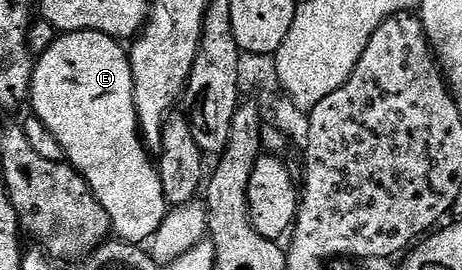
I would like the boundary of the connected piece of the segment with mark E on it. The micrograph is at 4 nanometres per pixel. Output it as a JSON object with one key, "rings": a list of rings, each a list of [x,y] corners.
{"rings":[[[74,32],[73,34],[60,34],[54,44],[50,44],[50,48],[45,54],[39,55],[35,59],[34,69],[32,72],[32,93],[30,95],[31,113],[38,120],[42,120],[42,124],[46,124],[46,128],[50,128],[50,132],[54,132],[54,140],[58,140],[58,144],[62,144],[62,152],[68,165],[75,168],[84,183],[92,189],[92,194],[102,204],[102,208],[106,208],[106,216],[110,216],[112,221],[112,229],[117,239],[123,240],[129,244],[144,244],[152,239],[158,232],[158,228],[162,224],[162,220],[168,215],[170,205],[166,196],[163,194],[162,180],[159,178],[159,172],[154,165],[153,159],[150,157],[149,151],[144,145],[144,140],[140,132],[140,122],[136,119],[136,105],[134,104],[134,80],[132,79],[132,63],[130,54],[127,49],[124,50],[119,41],[105,34],[98,32]]]}

